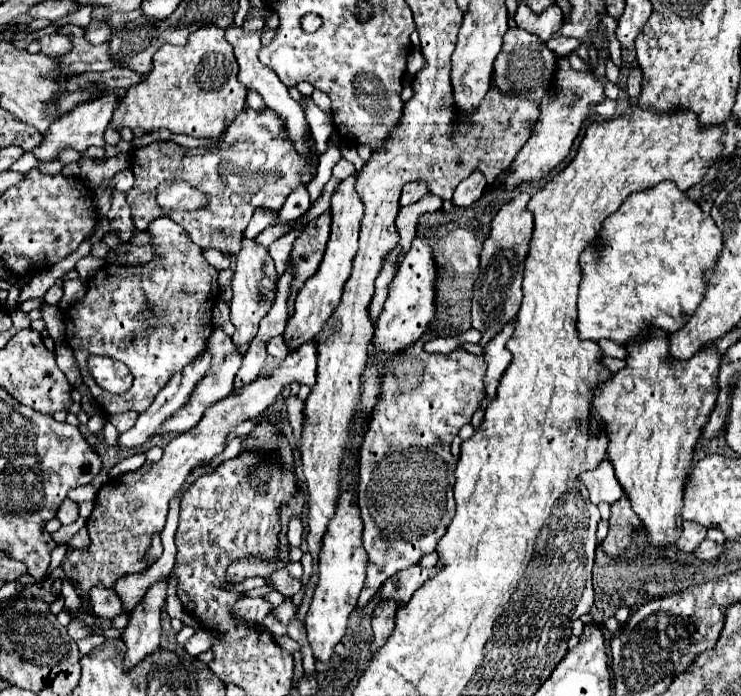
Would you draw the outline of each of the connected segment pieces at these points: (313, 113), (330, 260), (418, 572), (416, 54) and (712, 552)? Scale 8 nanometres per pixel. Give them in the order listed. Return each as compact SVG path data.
M308 99L308 103L302 105L302 109L304 109L304 113L306 113L306 121L308 121L310 131L312 131L312 137L314 137L314 141L316 141L318 153L324 153L324 151L326 151L328 137L330 137L330 133L334 131L332 115L320 111L320 109L314 105L312 99Z
M348 177L340 183L338 191L332 197L332 227L330 227L330 239L328 239L328 247L324 253L324 259L320 263L320 269L316 271L314 277L310 277L300 295L296 297L296 311L294 317L290 319L286 331L284 331L284 339L288 349L298 349L302 343L310 341L314 335L320 333L320 329L324 327L326 319L334 313L334 309L340 305L340 297L342 297L342 289L344 283L350 277L350 269L352 269L352 259L358 251L358 229L360 229L360 221L362 221L362 211L364 205L358 197L358 193L354 191L354 181L356 177Z
M418 565L410 567L410 569L404 569L404 571L398 571L394 577L390 577L382 589L380 589L380 599L384 601L390 601L394 599L396 603L406 603L412 593L422 587L426 583L426 579L434 577L438 573L436 567L430 567L430 569L422 569Z
M412 51L410 57L408 57L408 73L410 73L410 75L416 75L416 71L422 69L422 67L424 67L424 57L422 57L422 53L420 53L420 51Z
M704 539L704 541L698 545L698 549L694 551L694 555L696 555L698 559L702 559L702 561L712 561L712 559L716 559L716 557L722 553L722 549L724 549L724 545L718 545L718 543L710 541L710 539Z

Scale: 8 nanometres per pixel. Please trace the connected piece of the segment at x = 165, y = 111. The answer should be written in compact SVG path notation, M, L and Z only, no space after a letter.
M208 25L188 37L184 47L164 45L154 53L152 73L130 87L120 99L111 123L104 134L108 145L116 145L122 137L116 127L142 127L152 131L164 127L172 133L192 137L218 137L246 103L246 87L236 79L238 63L232 45L224 39L224 29Z

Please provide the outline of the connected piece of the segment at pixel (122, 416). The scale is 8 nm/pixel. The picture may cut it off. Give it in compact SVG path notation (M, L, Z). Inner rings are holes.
M126 411L126 413L118 413L118 415L110 415L108 421L118 429L118 433L124 433L126 429L134 427L136 417L138 417L138 413L134 413L134 411Z

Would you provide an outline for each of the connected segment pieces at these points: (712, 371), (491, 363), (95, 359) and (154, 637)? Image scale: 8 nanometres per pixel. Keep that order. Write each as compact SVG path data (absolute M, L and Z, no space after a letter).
M660 329L654 331L646 341L630 341L626 349L626 369L614 373L612 381L606 381L596 391L590 435L598 435L602 431L600 425L604 425L604 435L608 437L608 459L614 467L618 483L632 503L634 513L648 533L648 541L654 545L672 545L682 531L680 509L684 483L690 473L692 451L698 437L702 435L702 425L706 425L716 405L720 355L714 351L714 347L702 347L688 361L672 361L668 357L668 335Z
M508 323L502 329L502 333L498 333L484 347L484 357L486 357L486 363L488 363L488 371L486 371L486 377L484 377L484 387L486 387L488 397L494 397L496 387L500 383L500 377L512 361L512 353L508 353L508 349L506 349L506 343L512 337L512 333L514 333L514 323Z
M92 355L88 359L88 367L94 379L98 381L98 385L110 393L124 393L130 389L134 381L130 369L122 361L116 361L110 357Z
M166 579L160 583L154 583L138 607L130 615L130 623L122 633L122 639L126 643L126 673L138 665L138 661L144 661L148 653L158 649L160 645L160 609L166 599Z

